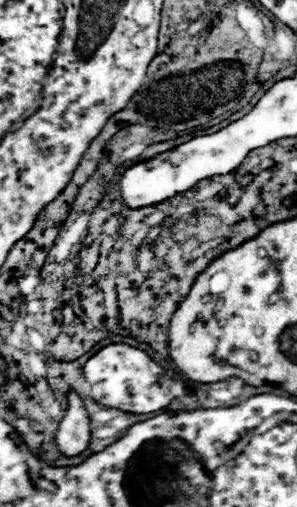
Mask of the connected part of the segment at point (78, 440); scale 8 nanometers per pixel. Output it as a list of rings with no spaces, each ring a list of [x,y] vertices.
[[[75,391],[69,393],[69,409],[59,423],[55,443],[65,457],[75,457],[83,453],[89,447],[91,439],[91,427],[89,427],[89,417],[83,407],[83,401],[77,397]]]

